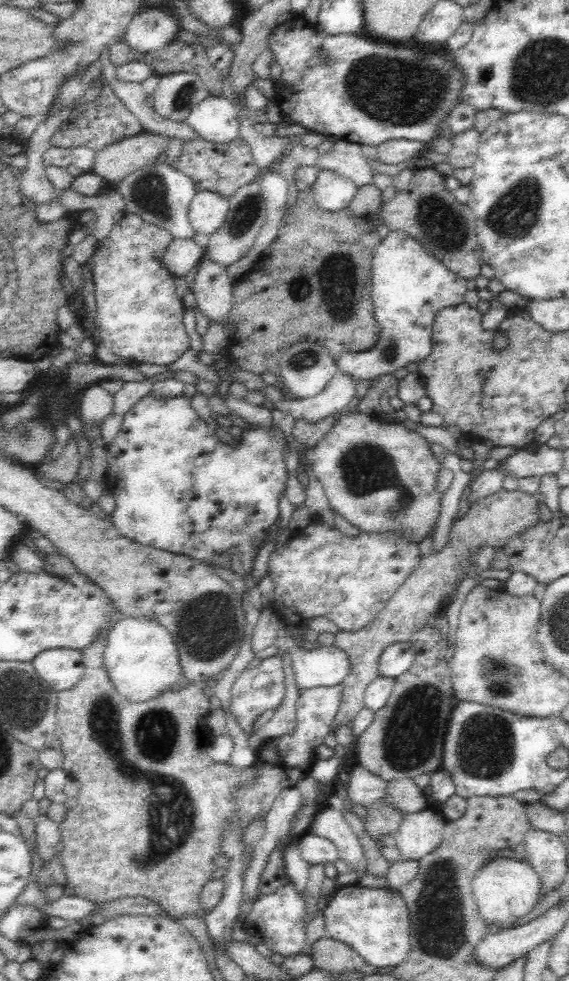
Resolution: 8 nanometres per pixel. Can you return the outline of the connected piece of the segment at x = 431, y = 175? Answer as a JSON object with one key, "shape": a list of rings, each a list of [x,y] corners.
{"shape":[[[433,166],[416,168],[407,189],[384,204],[380,216],[389,230],[400,230],[413,236],[458,277],[475,280],[484,262],[482,249],[477,243],[474,213],[468,205],[456,201],[452,191],[444,187],[445,178]]]}

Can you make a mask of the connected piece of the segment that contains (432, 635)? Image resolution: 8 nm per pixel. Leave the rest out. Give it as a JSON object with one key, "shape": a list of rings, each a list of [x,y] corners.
{"shape":[[[426,625],[420,632],[410,637],[409,643],[416,651],[414,664],[408,672],[398,676],[388,702],[375,711],[373,723],[355,739],[355,754],[357,765],[366,771],[378,775],[378,778],[390,782],[393,780],[413,779],[421,774],[430,774],[441,768],[443,760],[443,742],[447,724],[453,711],[454,696],[450,667],[444,655],[447,653],[446,641],[440,635],[438,628]]]}

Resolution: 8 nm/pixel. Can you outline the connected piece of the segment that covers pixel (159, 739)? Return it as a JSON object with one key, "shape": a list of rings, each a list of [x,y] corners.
{"shape":[[[98,632],[94,636],[94,640],[90,640],[90,644],[86,644],[86,648],[80,650],[82,651],[82,666],[84,667],[82,678],[72,688],[61,691],[57,698],[57,727],[55,728],[55,741],[51,747],[62,753],[63,766],[61,768],[68,773],[70,778],[81,784],[76,796],[76,806],[67,811],[66,818],[59,824],[63,848],[57,856],[66,875],[64,886],[68,893],[96,904],[131,896],[143,896],[154,901],[162,907],[165,914],[176,920],[189,916],[204,919],[209,911],[201,907],[201,900],[199,899],[201,890],[209,880],[214,879],[212,874],[218,870],[214,862],[215,857],[223,852],[221,840],[225,832],[231,829],[232,825],[234,827],[240,825],[233,820],[237,811],[237,792],[255,781],[257,777],[256,766],[238,768],[228,763],[213,762],[207,756],[207,748],[212,738],[207,730],[207,718],[211,709],[208,698],[202,693],[205,686],[204,682],[190,682],[187,688],[179,692],[166,691],[158,694],[158,696],[152,696],[148,700],[134,701],[122,696],[110,680],[103,661],[106,634],[108,632]]]}

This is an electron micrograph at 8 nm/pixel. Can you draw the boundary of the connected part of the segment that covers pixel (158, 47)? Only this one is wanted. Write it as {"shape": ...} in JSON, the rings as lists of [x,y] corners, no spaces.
{"shape":[[[158,8],[146,9],[136,14],[128,26],[124,42],[132,52],[148,54],[162,51],[177,40],[177,33],[181,30],[179,18],[170,16]]]}

